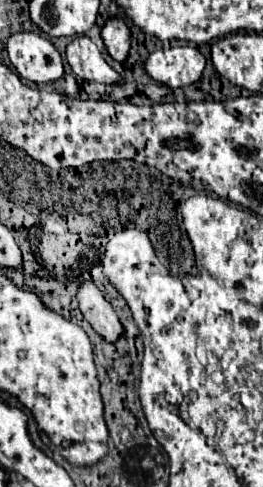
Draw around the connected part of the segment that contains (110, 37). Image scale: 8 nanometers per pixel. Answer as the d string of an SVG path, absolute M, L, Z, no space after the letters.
M110 19L102 29L102 39L106 43L108 53L116 61L124 61L128 57L130 27L124 23L124 19Z

